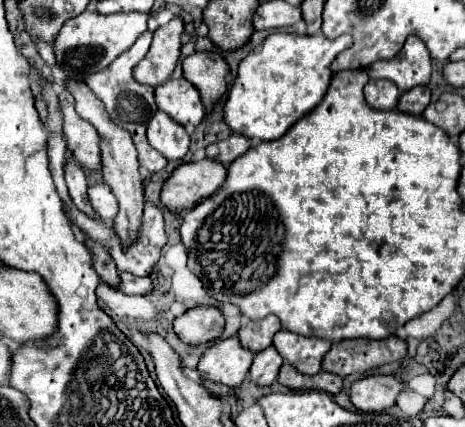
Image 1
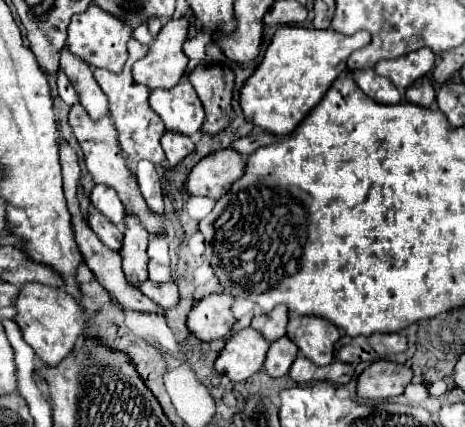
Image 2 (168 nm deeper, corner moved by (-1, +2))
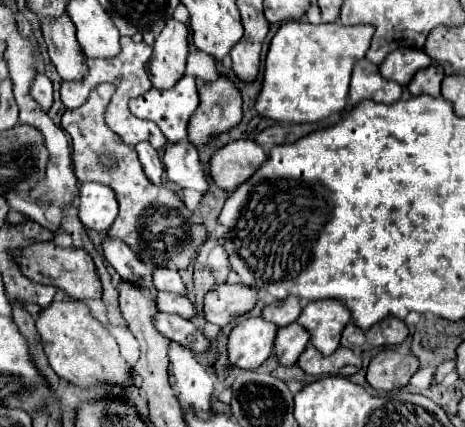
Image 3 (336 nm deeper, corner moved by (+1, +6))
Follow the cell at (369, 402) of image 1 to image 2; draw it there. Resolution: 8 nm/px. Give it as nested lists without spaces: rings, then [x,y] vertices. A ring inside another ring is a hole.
[[[390,360],[372,362],[358,376],[358,396],[364,400],[400,396],[410,384],[412,376],[412,368],[404,364],[396,364]]]

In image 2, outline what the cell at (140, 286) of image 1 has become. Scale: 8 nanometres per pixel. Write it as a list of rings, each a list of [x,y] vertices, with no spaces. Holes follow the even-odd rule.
[[[146,282],[140,286],[140,292],[144,292],[150,300],[154,300],[158,306],[162,306],[164,310],[168,308],[174,308],[180,300],[180,294],[178,294],[178,286],[174,282],[168,282],[166,286],[158,286],[154,282]]]

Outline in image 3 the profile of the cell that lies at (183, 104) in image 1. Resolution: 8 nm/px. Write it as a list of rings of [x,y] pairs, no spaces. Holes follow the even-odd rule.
[[[192,76],[180,78],[168,90],[152,88],[146,94],[130,100],[132,114],[138,118],[156,122],[160,126],[160,130],[164,132],[164,136],[168,138],[168,142],[178,142],[178,140],[184,140],[188,136],[188,122],[190,122],[190,116],[194,114],[196,108],[198,108],[198,90],[196,90],[196,80]]]

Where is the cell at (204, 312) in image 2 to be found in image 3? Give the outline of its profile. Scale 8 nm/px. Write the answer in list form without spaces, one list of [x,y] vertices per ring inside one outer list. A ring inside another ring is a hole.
[[[220,284],[204,296],[204,318],[220,328],[250,312],[256,304],[256,290],[244,284]]]

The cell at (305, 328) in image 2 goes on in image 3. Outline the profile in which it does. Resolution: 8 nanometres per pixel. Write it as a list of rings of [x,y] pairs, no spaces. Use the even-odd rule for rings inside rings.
[[[334,300],[308,302],[296,322],[310,332],[310,344],[320,350],[320,354],[330,356],[340,346],[340,336],[350,322],[350,312]]]

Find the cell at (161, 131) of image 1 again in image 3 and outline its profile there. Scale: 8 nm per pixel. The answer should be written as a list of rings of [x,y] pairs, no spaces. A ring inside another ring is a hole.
[[[174,142],[164,148],[164,168],[168,178],[180,188],[192,188],[200,194],[208,192],[208,176],[202,170],[198,152],[192,142]]]

